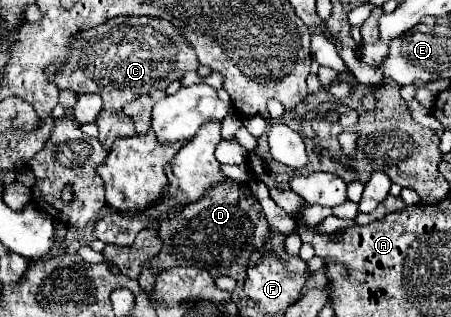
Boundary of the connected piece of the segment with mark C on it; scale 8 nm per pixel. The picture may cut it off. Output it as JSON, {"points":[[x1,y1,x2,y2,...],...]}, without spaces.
{"points":[[117,16,117,18,101,24,99,30,87,30,85,34,77,34,71,42,71,48,73,48,73,54,69,56,69,62,65,62,65,66,61,66,61,70,49,68,53,82,57,82,57,86,61,90,73,90,77,94,81,94,81,92,101,94,101,98,105,102,103,108,109,112,119,112,127,102,135,100,135,96,149,94,151,90,165,90,171,82,179,80,187,70,199,68,195,50,189,46,187,38,165,18]]}

